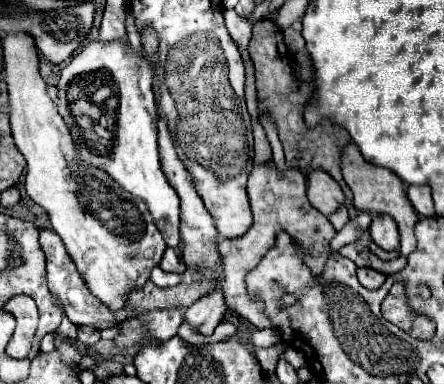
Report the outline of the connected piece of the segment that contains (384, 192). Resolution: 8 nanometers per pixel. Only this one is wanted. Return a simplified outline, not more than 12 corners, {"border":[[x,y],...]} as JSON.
{"border":[[355,143],[341,173],[359,211],[387,213],[399,225],[403,257],[415,249],[417,213],[403,181],[363,159]]}

